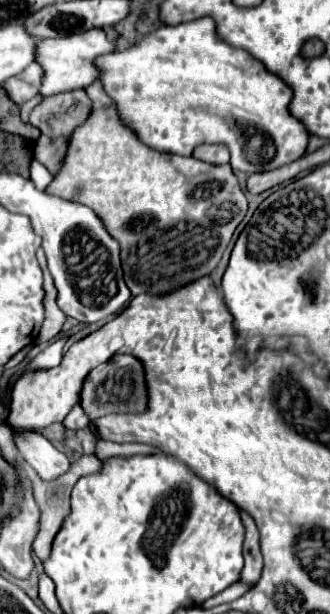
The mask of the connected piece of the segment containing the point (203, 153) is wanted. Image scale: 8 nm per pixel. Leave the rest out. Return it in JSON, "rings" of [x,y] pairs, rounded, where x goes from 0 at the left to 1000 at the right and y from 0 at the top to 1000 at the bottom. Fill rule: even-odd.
{"rings":[[[600,238],[582,251],[588,257],[612,261],[612,264],[630,264],[630,267],[685,267],[697,251],[691,251],[691,241],[685,238]]]}

